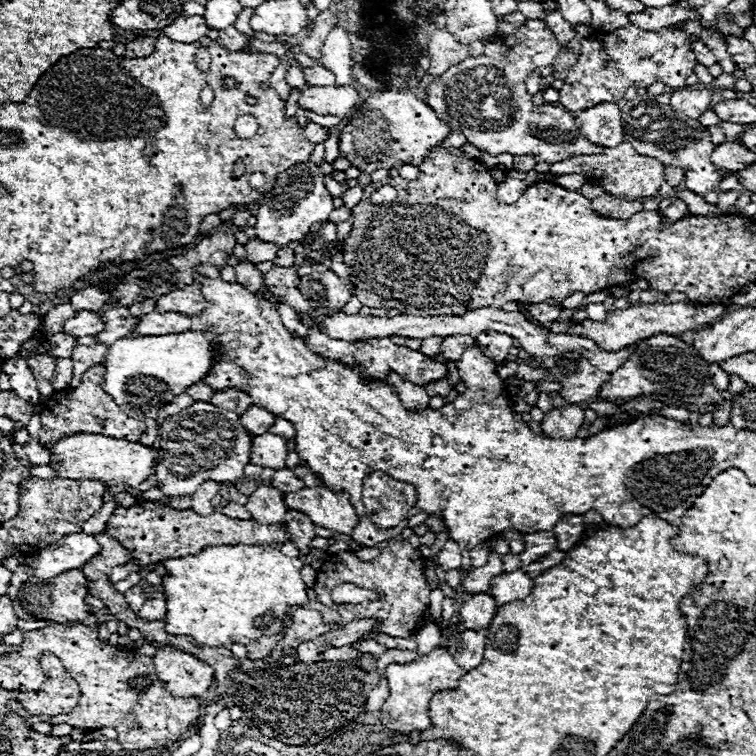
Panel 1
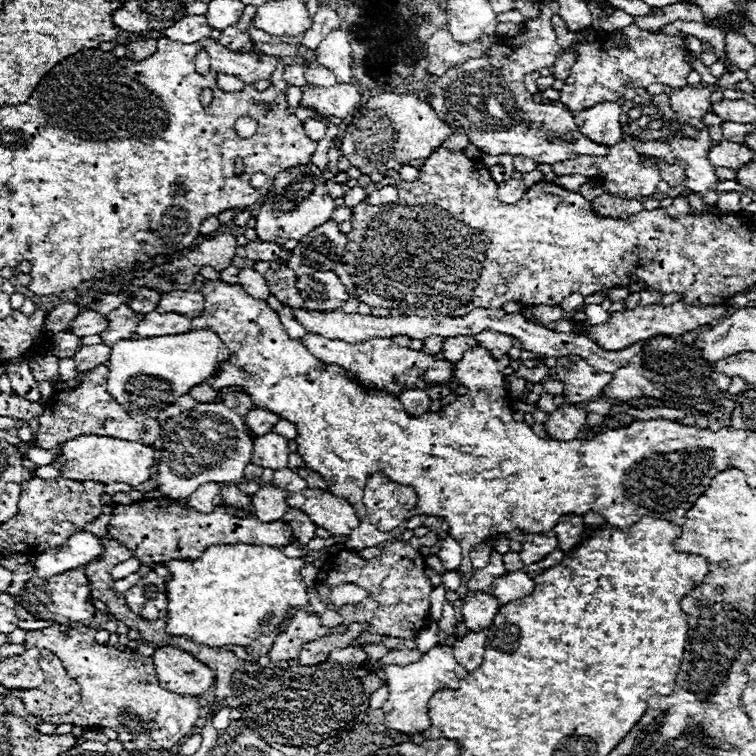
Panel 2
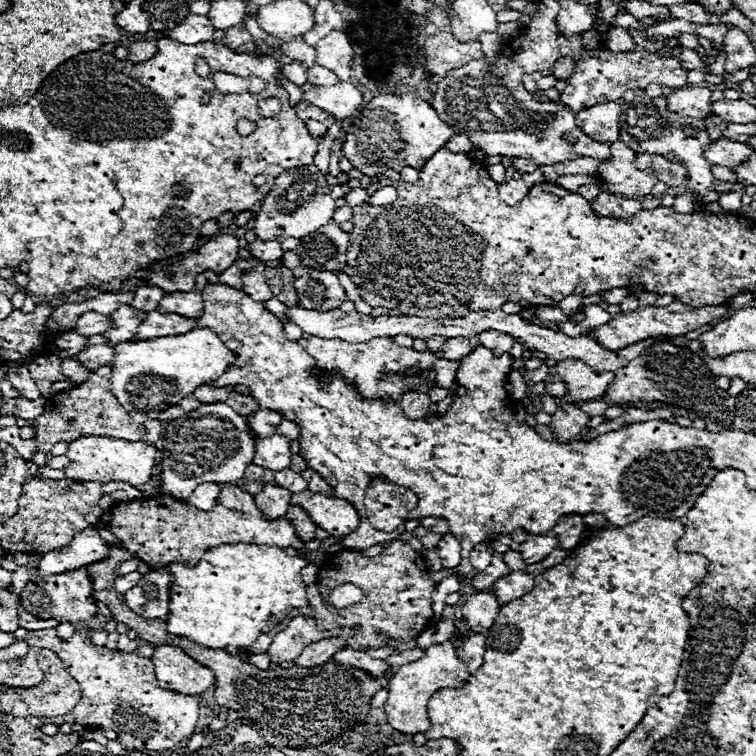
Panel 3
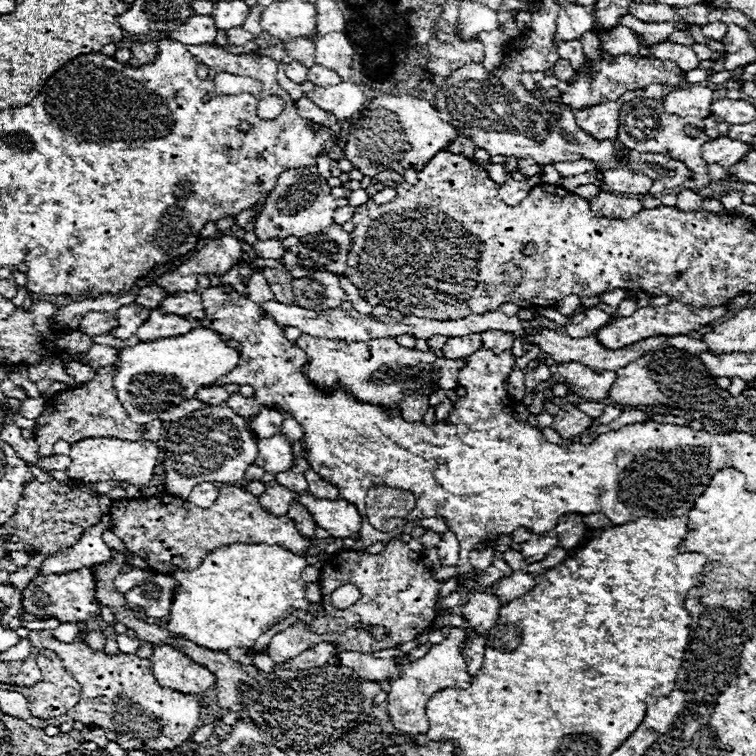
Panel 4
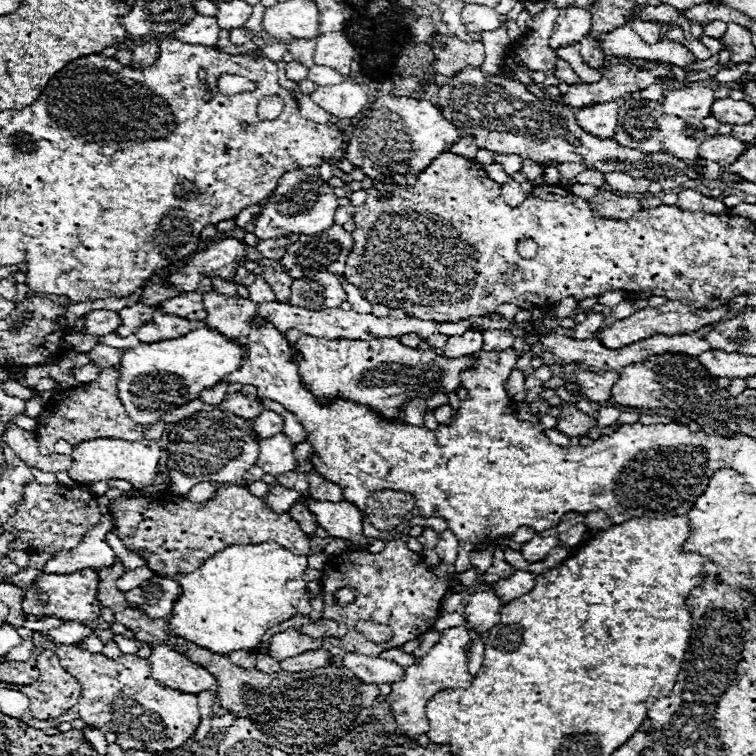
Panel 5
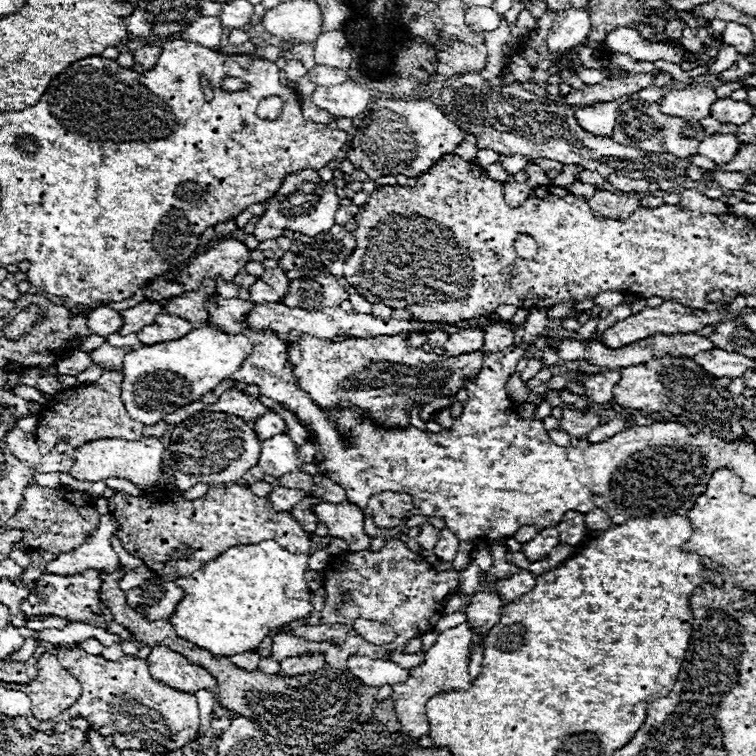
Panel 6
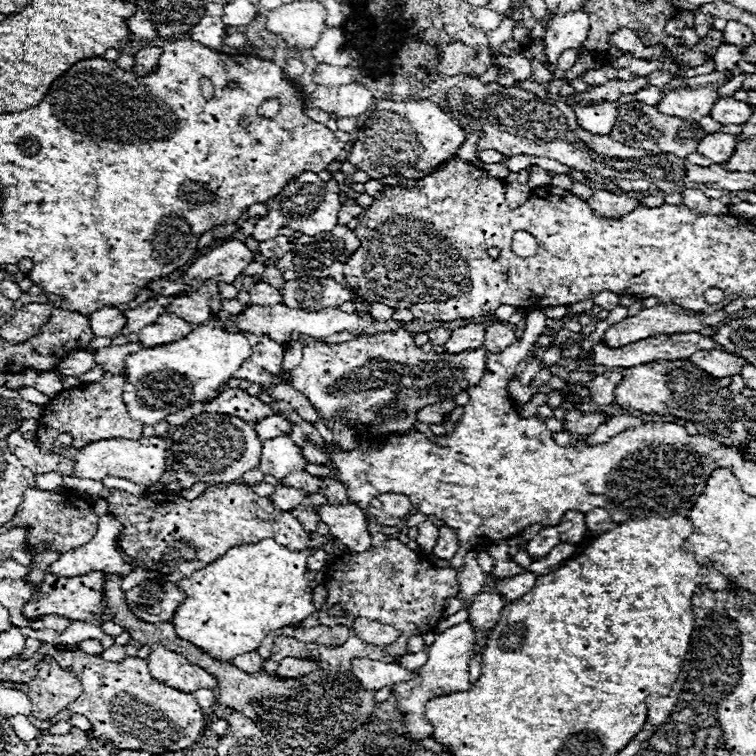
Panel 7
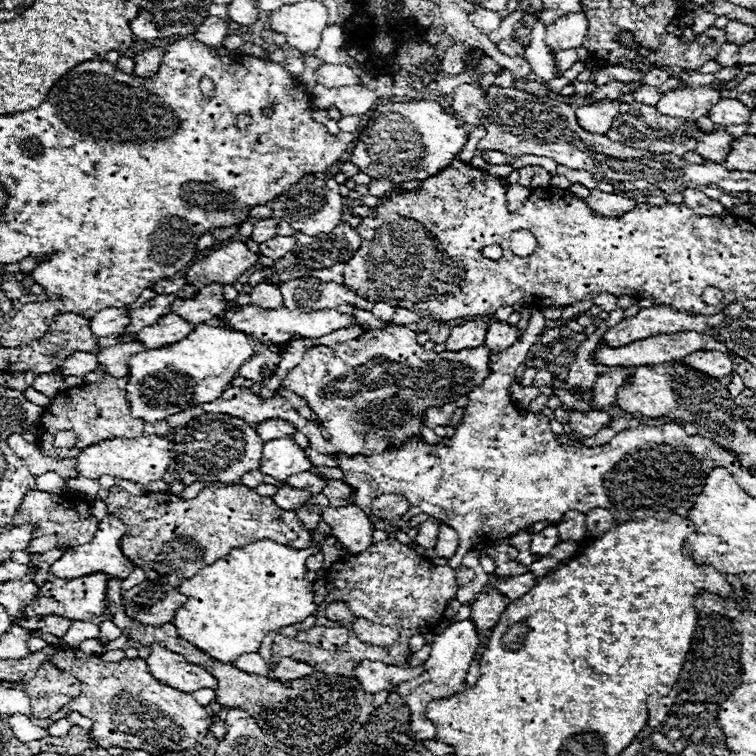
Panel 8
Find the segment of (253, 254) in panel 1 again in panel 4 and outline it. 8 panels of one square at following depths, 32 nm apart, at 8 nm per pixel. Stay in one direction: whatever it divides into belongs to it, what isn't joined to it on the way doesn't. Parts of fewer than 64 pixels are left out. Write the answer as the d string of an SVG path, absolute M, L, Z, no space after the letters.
M258 240L254 244L254 250L260 254L260 258L272 258L272 260L280 260L286 252L282 240Z

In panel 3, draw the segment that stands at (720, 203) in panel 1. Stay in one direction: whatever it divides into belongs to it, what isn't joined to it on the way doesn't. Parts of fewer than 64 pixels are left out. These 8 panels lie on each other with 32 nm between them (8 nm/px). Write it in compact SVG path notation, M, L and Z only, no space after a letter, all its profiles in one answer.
M732 191L722 194L718 200L723 212L736 212L740 209L742 192Z

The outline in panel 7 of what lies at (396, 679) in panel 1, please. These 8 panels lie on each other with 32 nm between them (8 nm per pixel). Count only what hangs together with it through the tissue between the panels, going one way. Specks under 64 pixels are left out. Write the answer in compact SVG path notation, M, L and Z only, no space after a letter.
M466 620L460 622L456 626L450 626L448 630L444 630L442 634L436 636L434 644L430 646L428 652L428 662L418 670L418 676L414 680L408 682L400 682L394 686L394 694L398 696L398 708L404 712L404 726L408 730L408 734L416 740L424 740L424 738L432 738L432 724L426 720L424 716L424 708L426 704L436 698L436 696L446 696L452 692L460 692L460 690L468 690L470 682L468 682L468 662L476 652L476 632L474 626Z

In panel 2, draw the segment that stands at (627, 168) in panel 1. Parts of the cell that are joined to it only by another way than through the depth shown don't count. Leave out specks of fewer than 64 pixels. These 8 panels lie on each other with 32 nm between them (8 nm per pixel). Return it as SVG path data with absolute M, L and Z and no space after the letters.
M618 142L614 146L610 146L608 156L578 156L574 160L564 160L562 164L554 164L552 170L558 176L568 176L568 174L582 174L588 178L594 178L596 184L600 184L604 188L604 192L610 192L614 196L630 196L630 198L638 198L638 196L652 196L654 188L660 182L658 176L658 168L654 166L654 162L646 162L644 166L640 164L640 154L624 142Z

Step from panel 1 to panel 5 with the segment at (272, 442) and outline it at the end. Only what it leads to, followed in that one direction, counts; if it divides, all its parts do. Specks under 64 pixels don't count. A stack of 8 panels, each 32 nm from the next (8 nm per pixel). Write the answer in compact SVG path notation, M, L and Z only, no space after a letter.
M276 434L268 440L260 440L258 464L266 474L280 476L296 470L298 460L294 458L294 444L286 434Z

